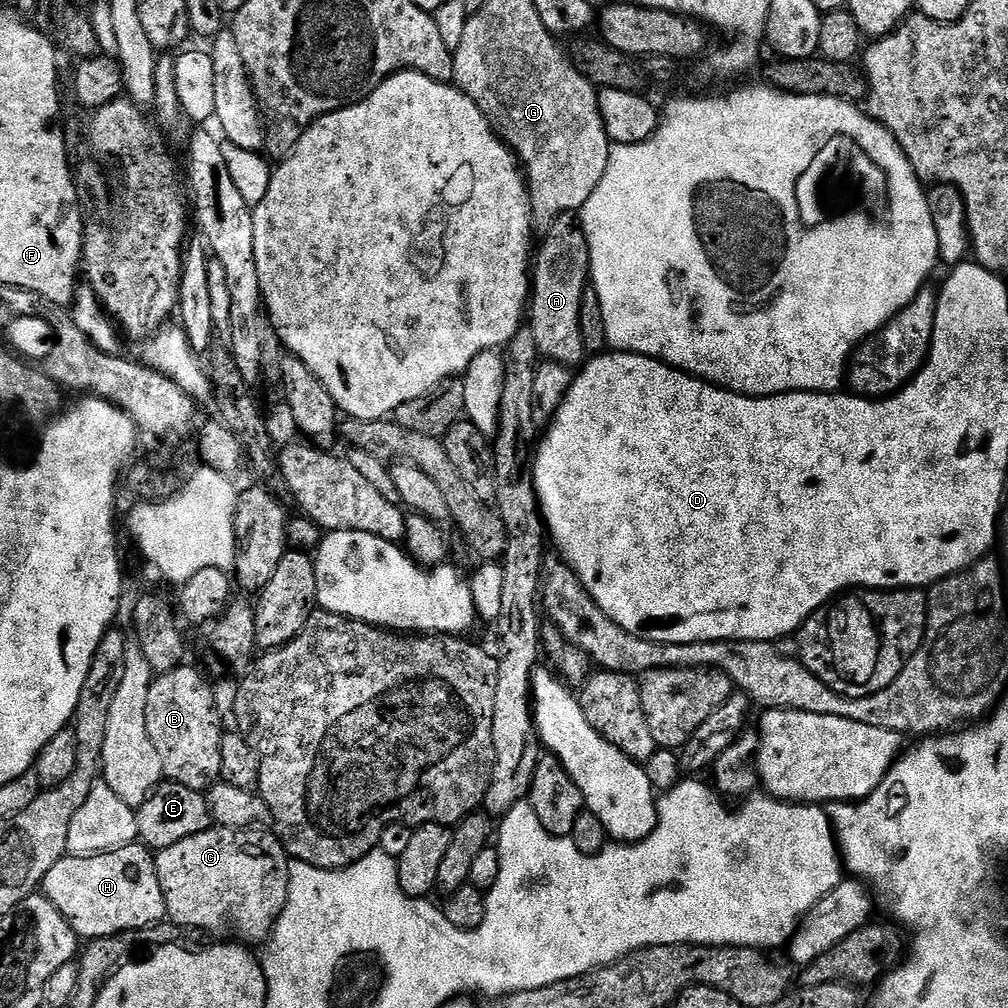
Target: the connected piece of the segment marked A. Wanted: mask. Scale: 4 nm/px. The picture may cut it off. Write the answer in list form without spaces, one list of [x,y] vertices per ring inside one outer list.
[[[567,212],[550,226],[550,230],[543,233],[538,251],[534,256],[534,267],[530,272],[530,303],[526,309],[526,324],[532,328],[534,342],[537,343],[539,355],[545,361],[565,366],[580,366],[585,363],[586,353],[582,346],[582,330],[580,319],[582,318],[582,298],[584,292],[590,287],[590,246],[584,233],[584,227],[580,224],[580,217],[575,212]]]

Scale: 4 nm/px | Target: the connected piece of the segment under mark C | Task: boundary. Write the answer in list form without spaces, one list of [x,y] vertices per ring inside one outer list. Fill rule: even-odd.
[[[213,826],[202,834],[191,835],[190,838],[176,842],[173,846],[161,849],[155,855],[155,872],[158,874],[159,885],[162,887],[164,908],[169,921],[187,928],[198,928],[209,932],[215,939],[224,942],[239,942],[244,946],[253,946],[258,942],[265,943],[270,937],[276,922],[289,898],[289,866],[290,857],[278,836],[262,828],[236,829]]]

